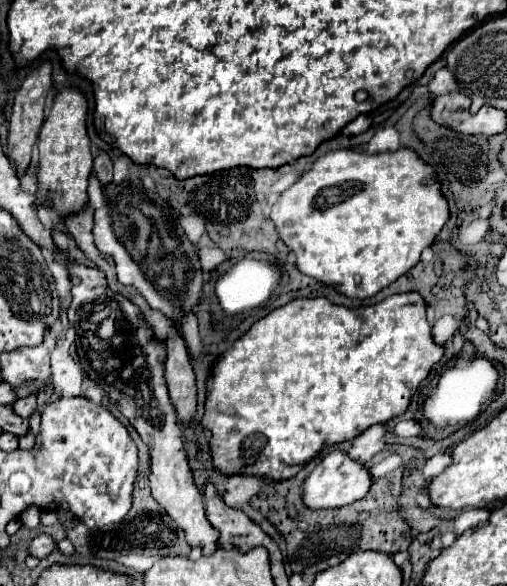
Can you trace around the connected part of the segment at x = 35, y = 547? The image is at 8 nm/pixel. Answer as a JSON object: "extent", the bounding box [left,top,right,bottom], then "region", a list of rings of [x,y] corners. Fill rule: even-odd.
{"extent":[29,535,55,559],"region":[[[39,535],[39,537],[35,537],[35,539],[31,541],[31,545],[29,545],[29,555],[43,559],[43,557],[47,557],[47,555],[53,551],[53,547],[55,547],[55,541],[53,541],[49,535]]]}

